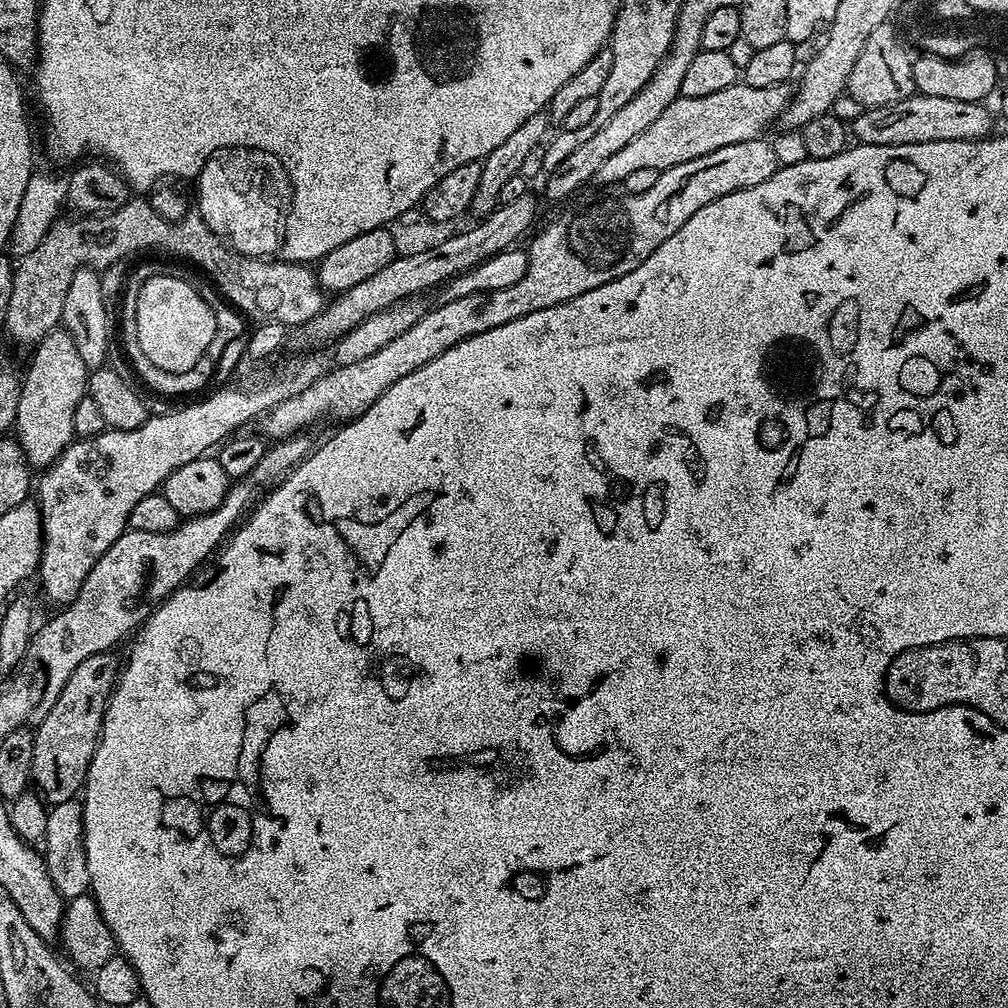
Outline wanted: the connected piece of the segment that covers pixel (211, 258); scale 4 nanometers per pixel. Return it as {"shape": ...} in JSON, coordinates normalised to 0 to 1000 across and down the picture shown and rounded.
{"shape":[[[129,196],[117,208],[98,214],[70,213],[53,219],[42,240],[15,263],[14,288],[10,288],[10,308],[6,308],[6,319],[3,324],[14,336],[21,337],[22,340],[28,341],[27,343],[39,341],[42,335],[46,335],[46,331],[55,329],[61,324],[65,288],[69,288],[69,280],[73,277],[73,272],[77,272],[79,266],[106,268],[118,263],[120,261],[118,258],[122,254],[135,249],[143,250],[146,246],[160,246],[171,254],[180,254],[181,257],[195,262],[207,274],[205,277],[213,283],[217,293],[247,318],[271,317],[287,323],[293,323],[293,321],[304,323],[321,307],[323,291],[313,281],[313,269],[306,262],[292,262],[289,258],[281,256],[242,254],[239,250],[231,248],[219,235],[213,234],[205,226],[204,220],[198,213],[188,212],[179,218],[163,218],[157,212],[157,208],[150,206],[146,197],[143,196]]]}

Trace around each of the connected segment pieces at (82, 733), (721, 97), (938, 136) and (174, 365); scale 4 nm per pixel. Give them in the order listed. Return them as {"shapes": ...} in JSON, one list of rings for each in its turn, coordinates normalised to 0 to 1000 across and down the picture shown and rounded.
{"shapes":[[[[106,647],[85,653],[66,674],[58,695],[54,696],[50,707],[33,727],[31,775],[49,799],[72,794],[82,783],[84,768],[92,754],[103,718],[104,704],[121,662],[120,656],[115,656],[111,650]]],[[[731,81],[720,85],[720,89],[712,89],[709,93],[699,93],[697,97],[681,97],[672,95],[657,114],[651,120],[645,121],[633,137],[627,138],[617,149],[613,149],[600,161],[593,173],[590,175],[590,182],[607,183],[603,185],[618,184],[619,179],[627,171],[632,169],[653,169],[659,171],[663,167],[673,165],[677,161],[685,161],[688,157],[696,157],[696,153],[708,153],[708,149],[716,149],[716,145],[728,145],[728,141],[744,141],[755,138],[758,131],[765,123],[773,120],[774,114],[780,109],[780,105],[786,99],[788,90],[785,82],[773,83],[772,85],[744,85],[737,81]]],[[[906,93],[895,101],[887,101],[879,105],[858,107],[851,117],[843,120],[843,131],[854,143],[867,145],[899,145],[915,141],[946,141],[947,139],[975,139],[985,134],[984,111],[976,101],[949,101],[946,97],[927,97]]],[[[150,274],[143,279],[137,292],[136,304],[137,343],[141,343],[141,351],[166,369],[187,369],[205,347],[213,331],[213,312],[205,302],[197,285],[179,274]]]]}

